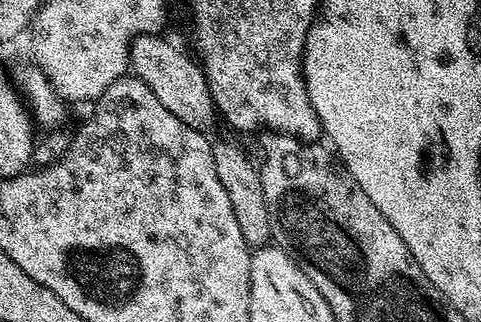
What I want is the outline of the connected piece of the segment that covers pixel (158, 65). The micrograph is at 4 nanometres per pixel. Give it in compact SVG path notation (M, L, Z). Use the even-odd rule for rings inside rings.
M163 35L138 36L132 41L132 49L128 55L131 75L137 76L174 118L186 122L194 130L205 134L211 133L211 128L218 124L218 113L212 103L212 95L208 89L208 78L203 67L191 55L187 56L176 44L163 40Z

